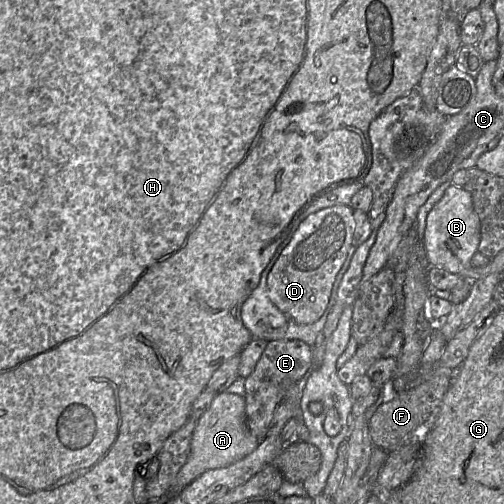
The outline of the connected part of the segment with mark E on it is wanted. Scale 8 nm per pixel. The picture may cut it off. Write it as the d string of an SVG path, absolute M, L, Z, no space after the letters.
M271 340L268 341L265 350L255 365L253 372L245 379L245 411L247 426L250 432L262 440L267 436L270 423L276 408L281 404L287 390L302 383L304 377L312 369L312 347L301 340Z

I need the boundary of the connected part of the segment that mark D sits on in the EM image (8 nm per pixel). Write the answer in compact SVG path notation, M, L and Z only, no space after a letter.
M338 204L310 213L300 221L268 276L272 303L298 324L312 324L325 312L336 276L353 245L354 210Z

